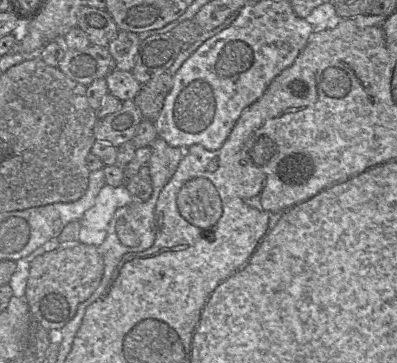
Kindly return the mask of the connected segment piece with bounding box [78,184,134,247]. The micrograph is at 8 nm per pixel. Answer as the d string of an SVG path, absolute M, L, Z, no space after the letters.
M107 184L102 187L94 205L88 209L80 222L78 242L98 247L106 237L108 224L118 208L134 201L134 195L124 185L112 187Z

